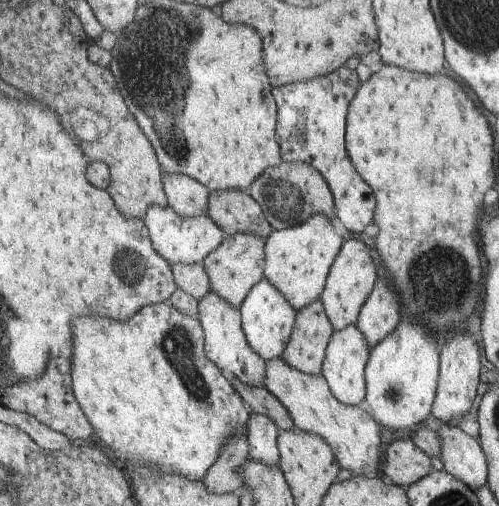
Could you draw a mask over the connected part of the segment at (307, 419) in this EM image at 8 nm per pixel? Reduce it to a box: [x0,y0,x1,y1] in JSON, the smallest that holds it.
[266,356,382,478]

